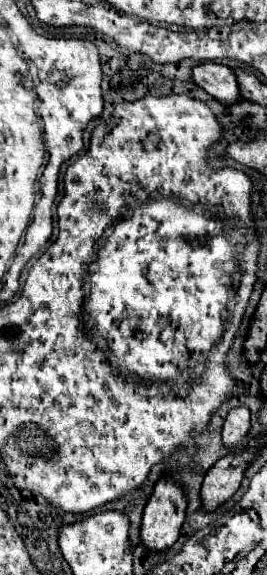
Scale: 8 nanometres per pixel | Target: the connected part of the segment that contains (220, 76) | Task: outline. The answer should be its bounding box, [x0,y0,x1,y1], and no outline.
[193,62,243,106]

